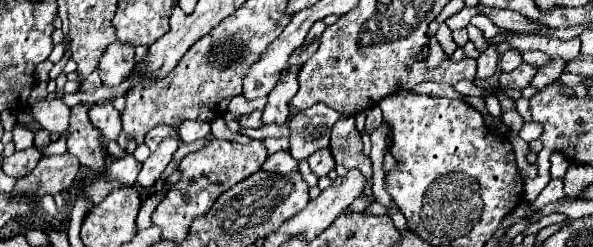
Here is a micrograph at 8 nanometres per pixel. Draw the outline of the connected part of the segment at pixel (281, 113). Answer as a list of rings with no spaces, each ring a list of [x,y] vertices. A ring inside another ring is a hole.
[[[318,39],[304,51],[304,55],[300,57],[300,61],[296,65],[292,65],[290,71],[280,79],[280,83],[270,91],[266,109],[262,113],[262,123],[264,125],[284,125],[286,123],[286,119],[288,119],[288,101],[298,91],[296,69],[300,69],[300,63],[304,63],[304,59],[312,57],[312,51],[316,51],[316,43],[318,43]]]

